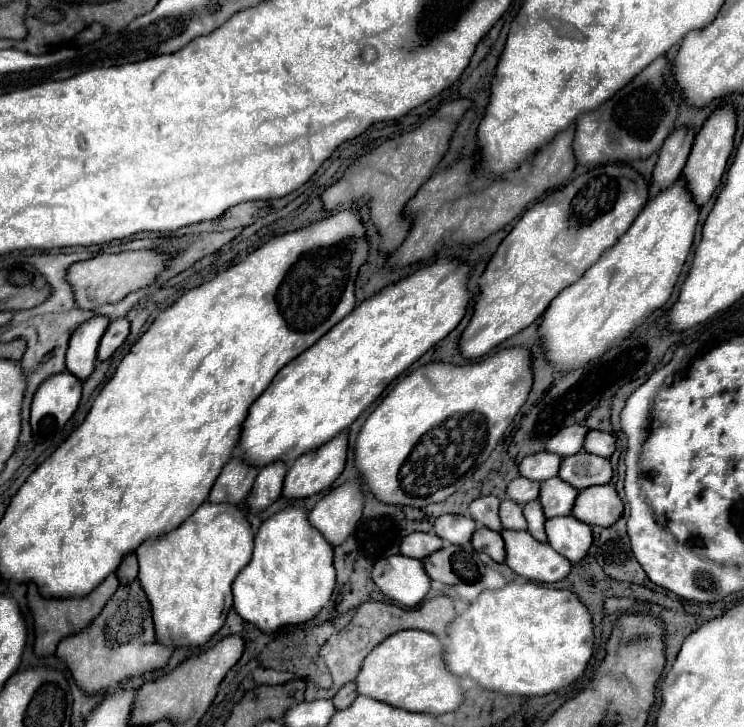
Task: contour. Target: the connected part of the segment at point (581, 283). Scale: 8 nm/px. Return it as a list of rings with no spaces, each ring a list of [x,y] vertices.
[[[680,176],[672,186],[652,196],[646,202],[644,210],[634,220],[634,224],[628,228],[628,232],[620,236],[618,242],[612,248],[608,248],[598,258],[598,262],[584,272],[584,276],[578,282],[562,290],[558,298],[550,302],[540,324],[540,336],[546,348],[548,360],[552,360],[558,370],[586,366],[590,360],[602,356],[604,352],[620,344],[630,334],[630,330],[642,324],[642,320],[648,314],[652,314],[654,310],[666,304],[682,272],[682,266],[688,258],[688,252],[692,248],[698,218],[700,218],[700,206],[696,204],[692,192],[688,190],[686,180]]]

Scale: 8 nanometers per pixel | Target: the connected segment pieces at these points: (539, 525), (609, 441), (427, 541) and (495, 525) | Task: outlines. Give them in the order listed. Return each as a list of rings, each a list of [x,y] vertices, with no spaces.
[[[532,500],[530,504],[524,506],[524,516],[528,520],[528,532],[540,540],[546,542],[546,532],[544,532],[544,524],[546,524],[546,516],[542,510],[542,504],[538,500]]]
[[[590,430],[590,436],[586,436],[586,452],[592,452],[596,456],[610,458],[616,450],[616,440],[608,432],[600,430]]]
[[[414,532],[408,534],[402,544],[400,544],[400,554],[424,560],[432,552],[442,548],[442,540],[436,534],[426,534],[426,532]]]
[[[480,496],[470,504],[470,516],[476,520],[478,526],[486,526],[490,530],[500,532],[500,516],[498,516],[500,500],[496,496]]]

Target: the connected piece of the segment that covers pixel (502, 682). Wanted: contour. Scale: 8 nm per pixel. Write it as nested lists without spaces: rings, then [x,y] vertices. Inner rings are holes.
[[[530,580],[510,582],[500,590],[484,590],[452,620],[446,638],[442,660],[454,676],[470,678],[486,690],[516,696],[544,696],[570,686],[584,674],[594,646],[592,618],[586,606],[570,590],[554,590]]]

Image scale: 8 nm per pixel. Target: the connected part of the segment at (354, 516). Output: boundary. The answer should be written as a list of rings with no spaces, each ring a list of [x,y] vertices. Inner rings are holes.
[[[352,478],[332,488],[310,512],[310,524],[330,540],[332,546],[342,544],[356,528],[364,510],[364,488],[360,478]]]

